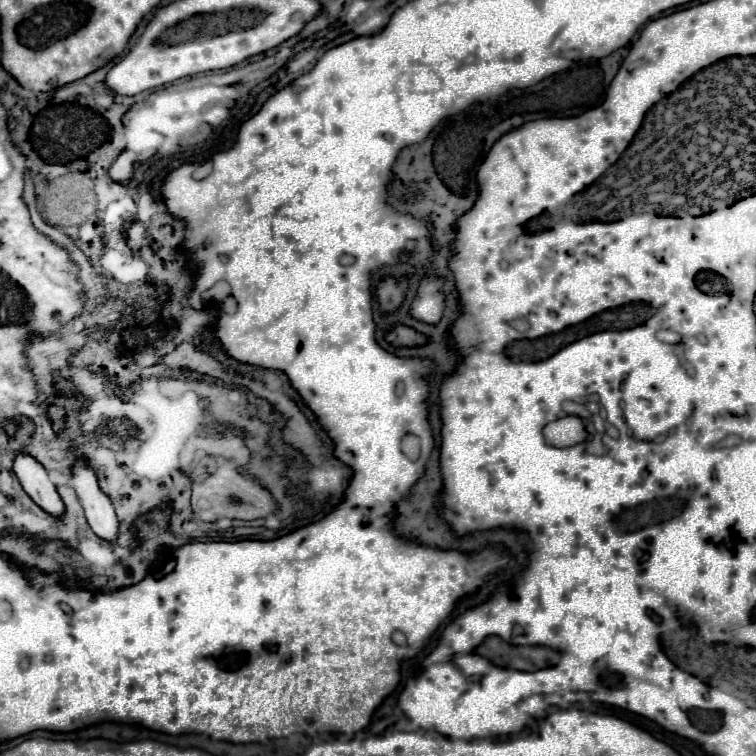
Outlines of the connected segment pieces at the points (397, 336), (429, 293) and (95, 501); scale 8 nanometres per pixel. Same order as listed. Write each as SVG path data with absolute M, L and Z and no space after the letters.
M398 324L396 328L388 330L384 334L384 340L388 344L392 344L394 348L414 348L414 346L428 344L428 338L422 332L418 332L416 328L404 326L404 324Z
M424 278L422 286L418 290L418 296L412 304L412 314L422 320L422 322L438 322L442 316L442 308L444 308L444 298L438 292L440 290L440 282Z
M80 456L74 466L72 466L72 476L70 476L70 486L74 488L90 528L104 540L114 542L116 532L118 532L118 520L112 508L110 498L102 492L98 486L96 472L90 468L88 458Z

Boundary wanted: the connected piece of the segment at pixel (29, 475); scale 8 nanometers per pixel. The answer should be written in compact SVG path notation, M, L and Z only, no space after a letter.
M18 452L14 458L14 474L18 476L24 492L52 516L64 514L64 504L52 484L46 468L28 452Z

